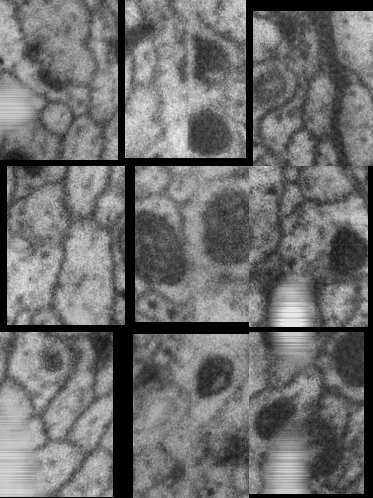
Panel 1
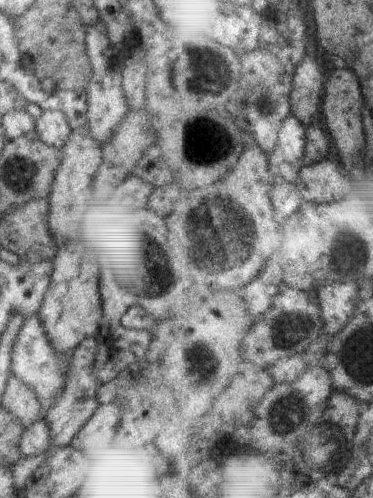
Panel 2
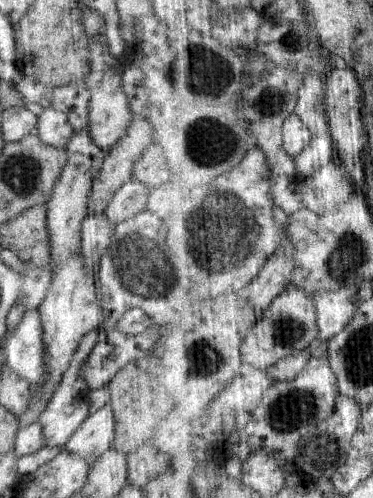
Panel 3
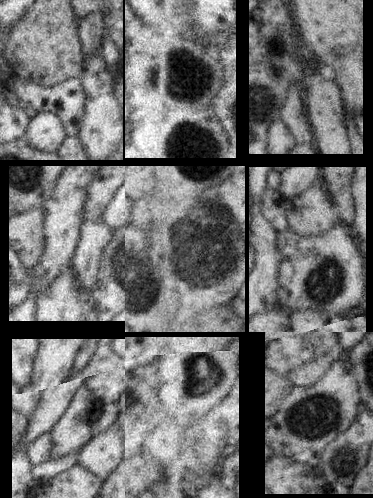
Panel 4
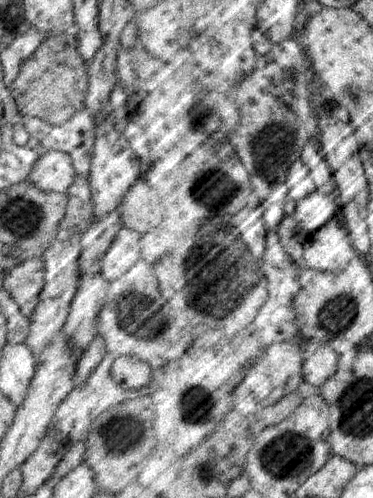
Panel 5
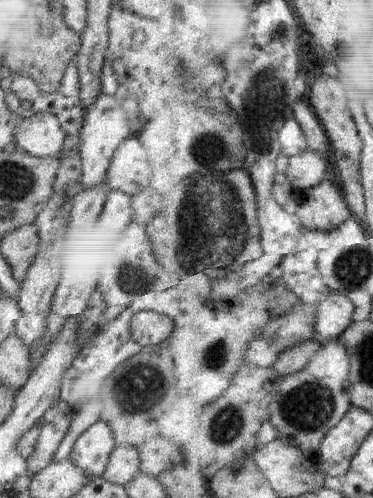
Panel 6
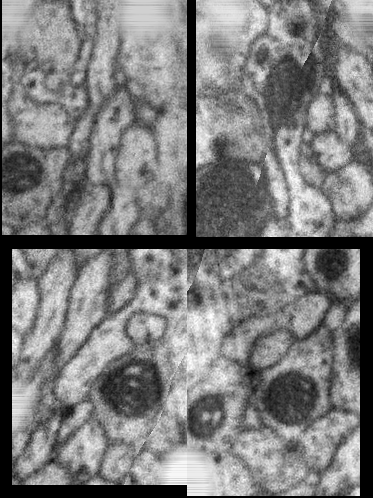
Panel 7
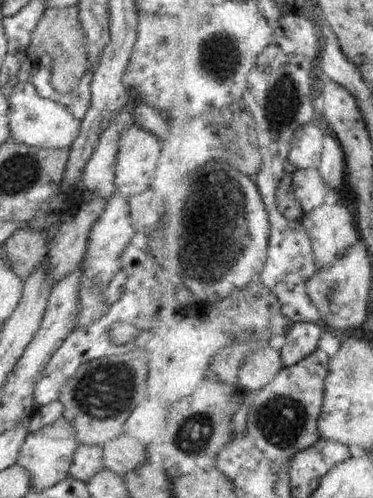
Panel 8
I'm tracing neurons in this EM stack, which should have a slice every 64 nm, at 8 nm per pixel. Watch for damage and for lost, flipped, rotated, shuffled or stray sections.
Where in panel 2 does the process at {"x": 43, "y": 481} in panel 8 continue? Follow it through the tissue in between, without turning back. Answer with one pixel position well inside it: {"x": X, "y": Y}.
{"x": 98, "y": 436}

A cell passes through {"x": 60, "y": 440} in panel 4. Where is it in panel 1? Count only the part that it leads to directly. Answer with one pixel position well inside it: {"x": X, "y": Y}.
{"x": 77, "y": 396}

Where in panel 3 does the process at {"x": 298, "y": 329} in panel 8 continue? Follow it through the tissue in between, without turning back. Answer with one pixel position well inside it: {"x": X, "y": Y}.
{"x": 337, "y": 310}

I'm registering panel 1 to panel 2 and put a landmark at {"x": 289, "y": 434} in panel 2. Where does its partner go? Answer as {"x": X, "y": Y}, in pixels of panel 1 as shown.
{"x": 280, "y": 433}

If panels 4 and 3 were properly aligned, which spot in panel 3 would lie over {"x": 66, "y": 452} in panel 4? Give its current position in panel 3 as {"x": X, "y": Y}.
{"x": 50, "y": 443}

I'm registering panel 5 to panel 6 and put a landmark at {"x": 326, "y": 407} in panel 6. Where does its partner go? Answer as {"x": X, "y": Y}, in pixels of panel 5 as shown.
{"x": 306, "y": 456}

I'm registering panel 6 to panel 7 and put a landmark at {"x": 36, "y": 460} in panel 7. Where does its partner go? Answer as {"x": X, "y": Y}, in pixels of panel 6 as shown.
{"x": 41, "y": 461}

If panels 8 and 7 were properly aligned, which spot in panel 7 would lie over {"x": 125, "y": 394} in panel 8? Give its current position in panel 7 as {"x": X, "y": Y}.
{"x": 151, "y": 389}

